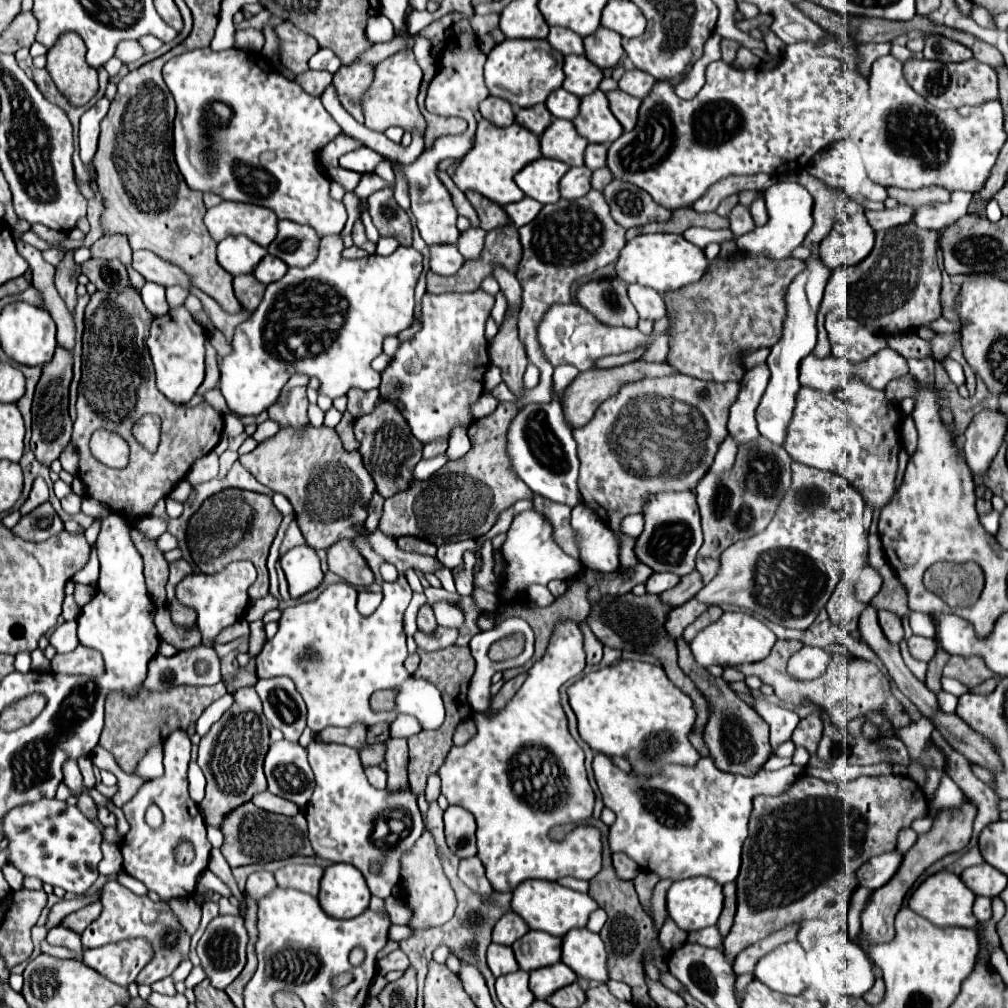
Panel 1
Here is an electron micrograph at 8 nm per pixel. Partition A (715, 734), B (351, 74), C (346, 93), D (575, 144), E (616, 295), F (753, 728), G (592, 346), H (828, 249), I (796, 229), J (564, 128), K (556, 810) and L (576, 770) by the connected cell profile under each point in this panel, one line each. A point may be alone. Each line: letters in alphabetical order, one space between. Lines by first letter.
A F
B C
D J
E
G
H
I
K L

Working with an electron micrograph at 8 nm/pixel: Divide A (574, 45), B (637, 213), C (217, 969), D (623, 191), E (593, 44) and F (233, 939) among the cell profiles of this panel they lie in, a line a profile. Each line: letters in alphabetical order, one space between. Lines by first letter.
A
B D
C F
E

